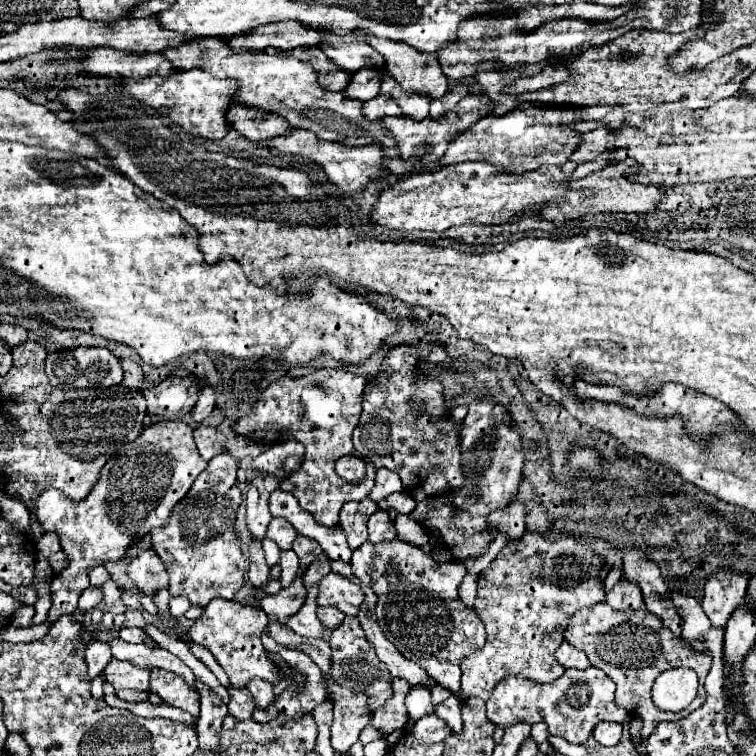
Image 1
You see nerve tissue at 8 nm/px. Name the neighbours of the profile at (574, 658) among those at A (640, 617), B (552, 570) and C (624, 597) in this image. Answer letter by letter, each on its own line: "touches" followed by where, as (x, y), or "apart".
A: touches (578, 648)
B: touches (556, 658)
C: apart

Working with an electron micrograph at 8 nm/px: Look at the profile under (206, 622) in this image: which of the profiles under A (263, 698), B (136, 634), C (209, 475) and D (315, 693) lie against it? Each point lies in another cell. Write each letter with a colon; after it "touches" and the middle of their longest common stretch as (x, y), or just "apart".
A: touches (261, 678)
B: apart
C: touches (218, 597)
D: touches (298, 673)

